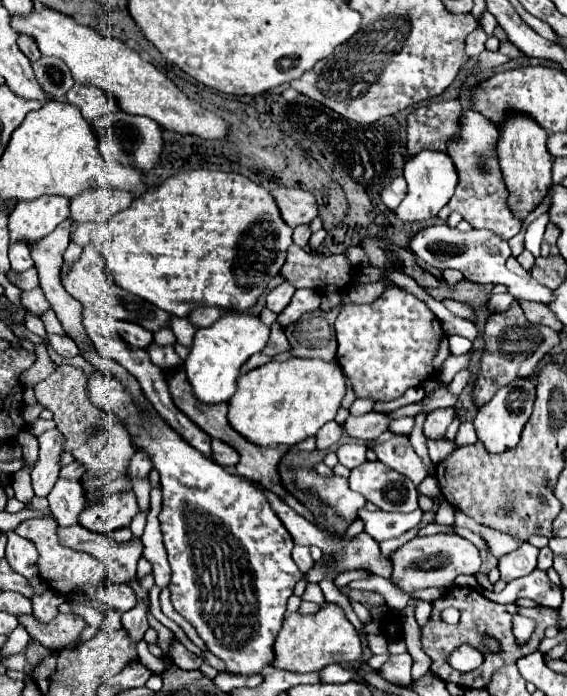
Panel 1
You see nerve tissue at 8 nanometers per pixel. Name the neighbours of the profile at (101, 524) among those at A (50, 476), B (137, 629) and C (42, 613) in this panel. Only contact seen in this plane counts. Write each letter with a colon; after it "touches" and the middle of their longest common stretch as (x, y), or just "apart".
A: apart
B: apart
C: apart

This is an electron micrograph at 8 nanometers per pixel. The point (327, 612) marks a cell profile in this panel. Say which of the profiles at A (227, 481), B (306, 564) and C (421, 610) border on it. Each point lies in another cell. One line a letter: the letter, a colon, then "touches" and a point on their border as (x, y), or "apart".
A: touches (276, 637)
B: apart
C: apart

